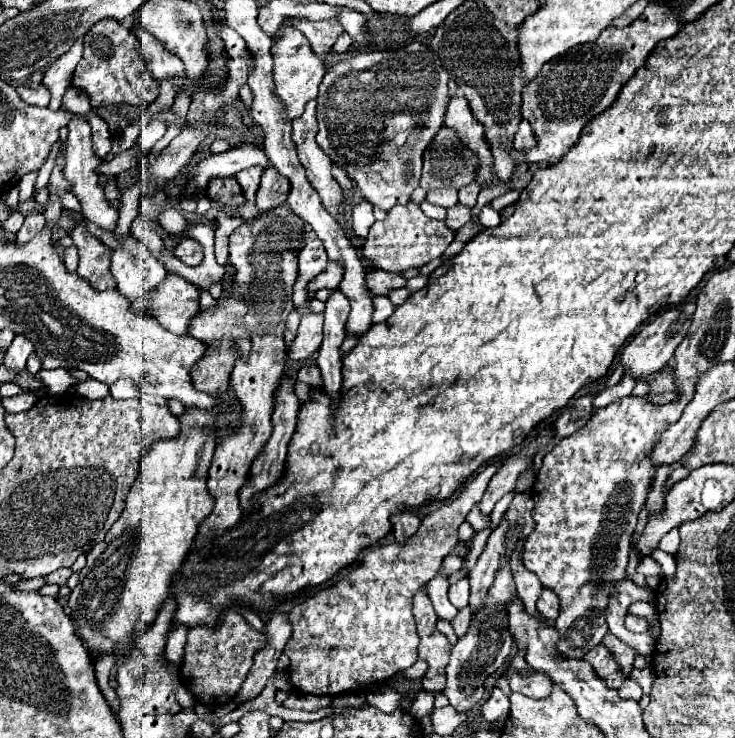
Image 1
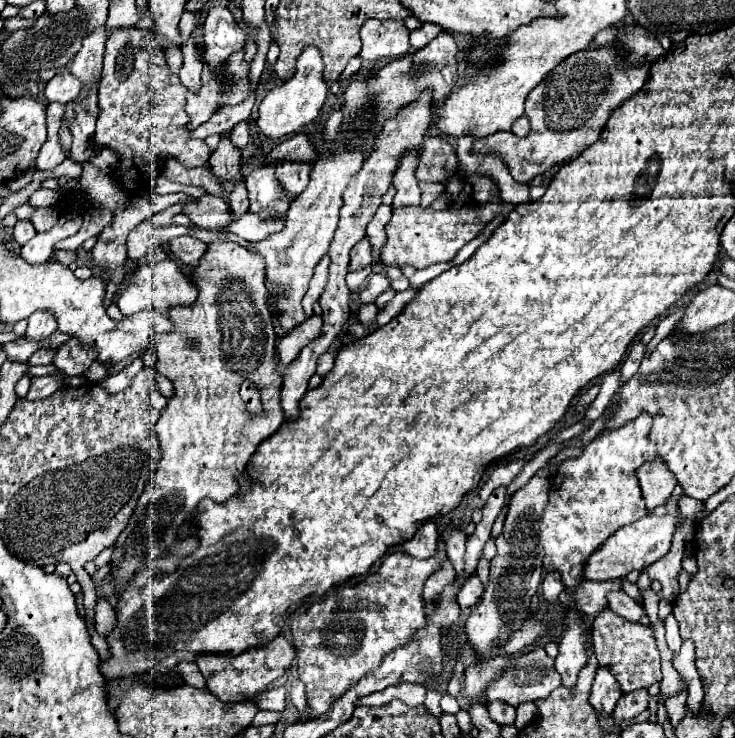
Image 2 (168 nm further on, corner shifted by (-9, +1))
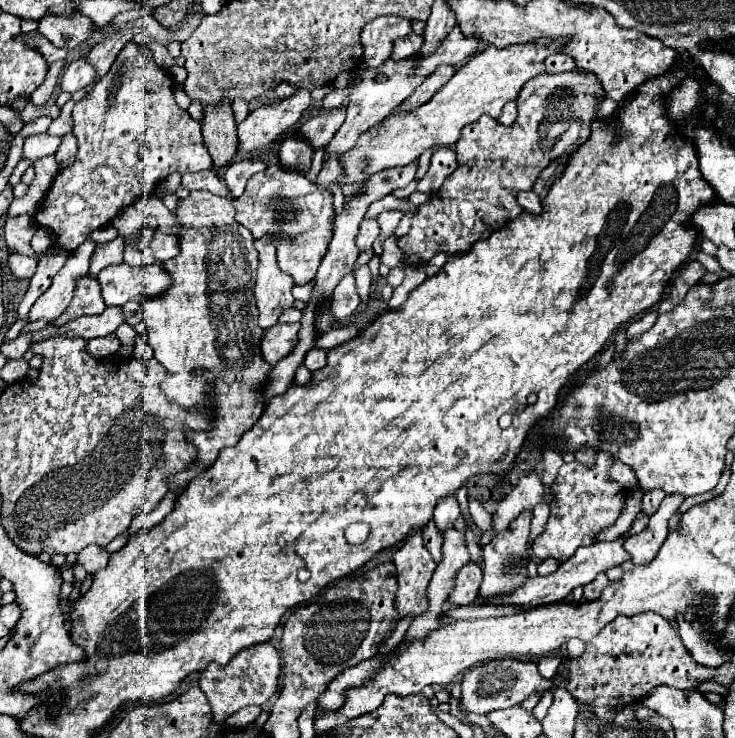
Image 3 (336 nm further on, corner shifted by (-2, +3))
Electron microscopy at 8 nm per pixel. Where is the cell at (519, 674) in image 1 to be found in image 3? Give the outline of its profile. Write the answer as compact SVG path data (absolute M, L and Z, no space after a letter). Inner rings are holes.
M493 660L493 662L487 662L485 666L475 666L473 670L465 672L461 686L463 686L461 708L465 712L487 714L487 712L493 712L493 710L499 710L499 708L511 708L515 704L521 704L533 692L543 694L551 686L551 680L545 680L537 672L535 662Z

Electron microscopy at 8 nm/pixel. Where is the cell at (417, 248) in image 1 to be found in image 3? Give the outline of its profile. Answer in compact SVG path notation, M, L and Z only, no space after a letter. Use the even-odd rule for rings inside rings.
M543 72L523 86L517 98L519 116L517 116L517 122L513 122L513 126L501 126L495 118L479 118L477 122L471 122L469 126L465 126L465 130L461 130L459 142L455 144L457 162L459 162L457 170L451 176L447 176L439 192L435 192L425 204L419 206L417 214L413 216L411 230L405 236L401 236L397 242L399 248L403 250L403 260L407 264L409 260L417 264L425 264L439 252L449 254L449 256L463 254L471 250L471 246L477 240L485 240L493 232L505 228L507 222L511 222L523 212L523 208L517 202L517 192L531 190L541 170L547 168L561 154L565 154L565 150L571 148L579 140L581 128L591 124L591 116L597 114L597 108L603 102L603 98L605 98L603 88L599 86L593 74Z

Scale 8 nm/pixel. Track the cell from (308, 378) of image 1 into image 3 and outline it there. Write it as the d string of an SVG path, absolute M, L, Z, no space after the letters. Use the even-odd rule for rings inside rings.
M311 348L309 350L309 354L305 356L305 362L303 362L311 372L315 372L315 370L319 370L319 368L323 368L327 362L325 362L325 350L321 350L321 348Z

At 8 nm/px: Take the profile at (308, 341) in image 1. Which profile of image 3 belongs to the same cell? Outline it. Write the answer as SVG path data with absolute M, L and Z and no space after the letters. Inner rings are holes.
M299 324L271 326L261 338L261 354L263 354L265 362L269 362L273 366L283 356L287 356L293 350L293 346L297 344L297 332L299 332Z

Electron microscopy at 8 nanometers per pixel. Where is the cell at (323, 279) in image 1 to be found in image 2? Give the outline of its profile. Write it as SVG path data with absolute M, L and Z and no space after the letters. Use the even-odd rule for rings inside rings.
M362 238L350 252L350 270L356 272L356 270L362 270L366 266L372 264L372 254L370 254L370 242L368 238Z

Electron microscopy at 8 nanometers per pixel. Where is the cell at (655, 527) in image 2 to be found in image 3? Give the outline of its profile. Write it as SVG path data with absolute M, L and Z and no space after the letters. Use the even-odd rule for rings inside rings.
M617 538L613 542L597 542L597 544L591 544L591 546L583 546L575 552L573 558L569 558L567 562L563 562L559 566L557 572L549 574L549 576L535 576L535 578L527 578L525 584L521 584L517 590L513 590L509 596L497 596L497 598L489 598L485 602L477 600L475 604L481 606L481 604L493 604L493 606L517 606L517 608L523 608L523 610L529 610L529 608L535 608L535 606L543 606L543 604L553 604L553 602L561 602L563 598L567 598L573 588L577 586L585 586L589 584L597 574L601 572L607 572L611 566L621 566L623 562L631 560L629 554L623 550L623 542L625 538Z

